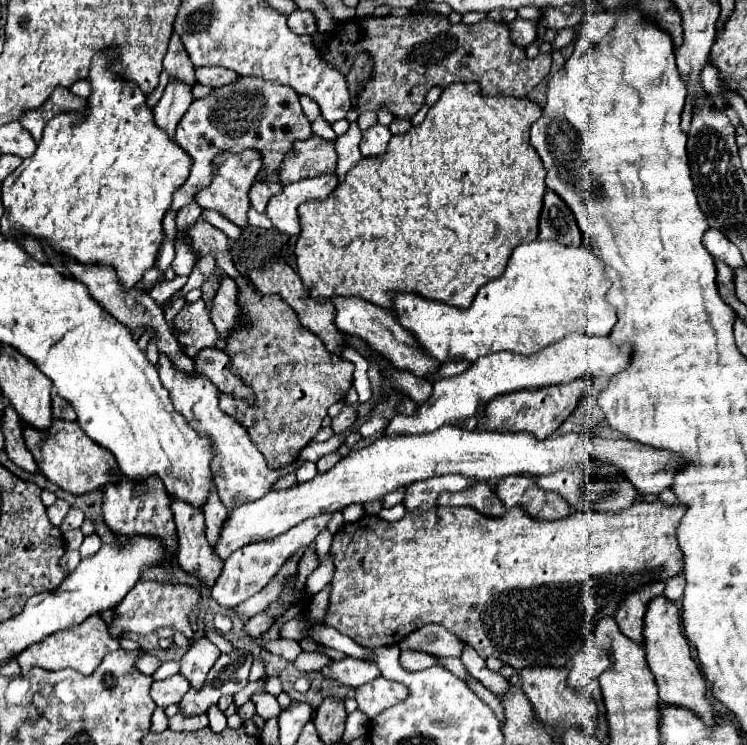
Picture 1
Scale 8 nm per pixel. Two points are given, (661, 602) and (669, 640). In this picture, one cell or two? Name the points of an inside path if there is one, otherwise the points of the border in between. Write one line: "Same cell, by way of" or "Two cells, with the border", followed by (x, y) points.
Same cell, by way of (658, 621), (666, 640)

